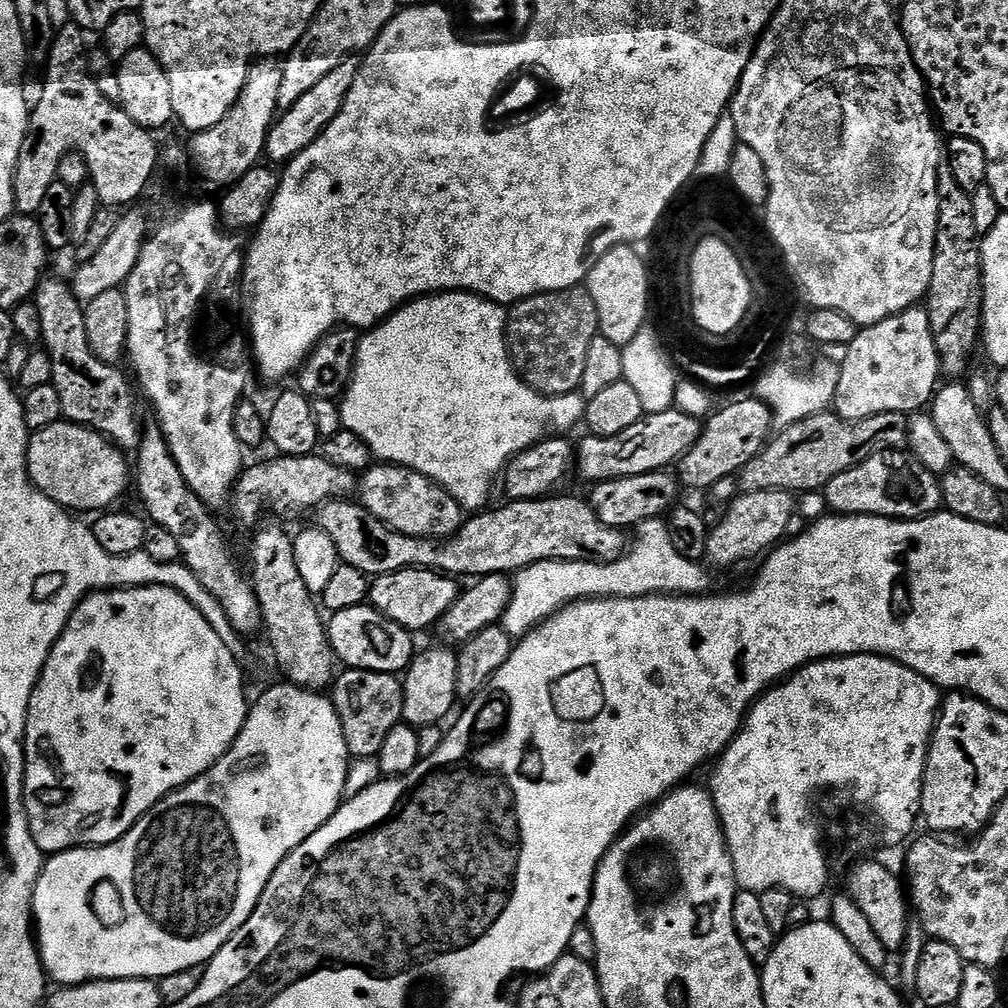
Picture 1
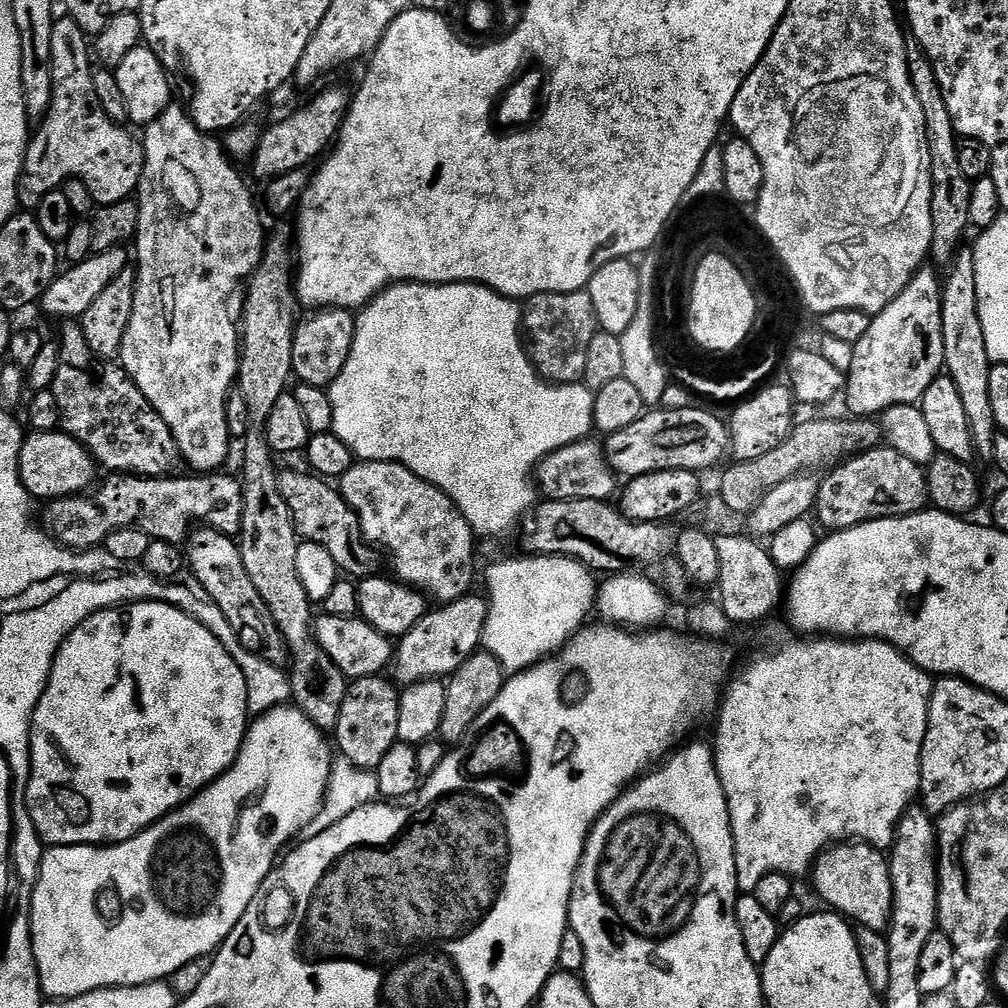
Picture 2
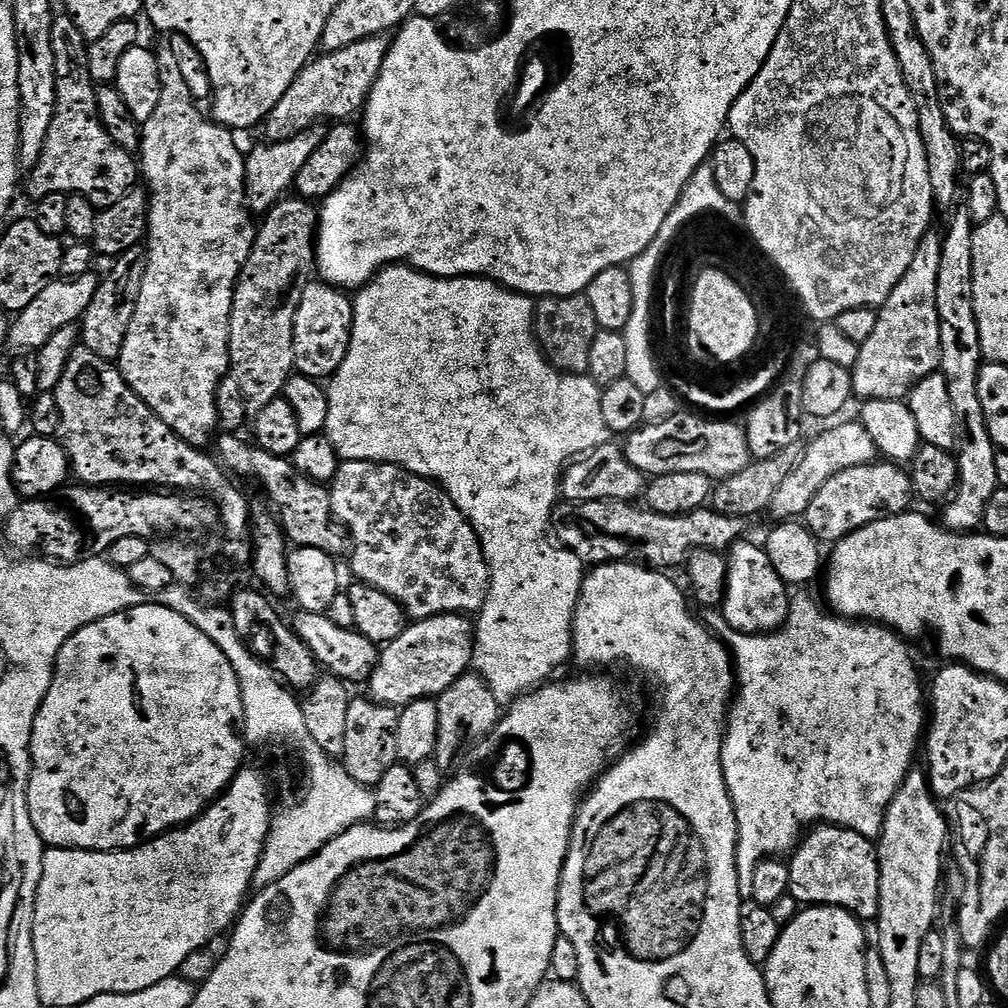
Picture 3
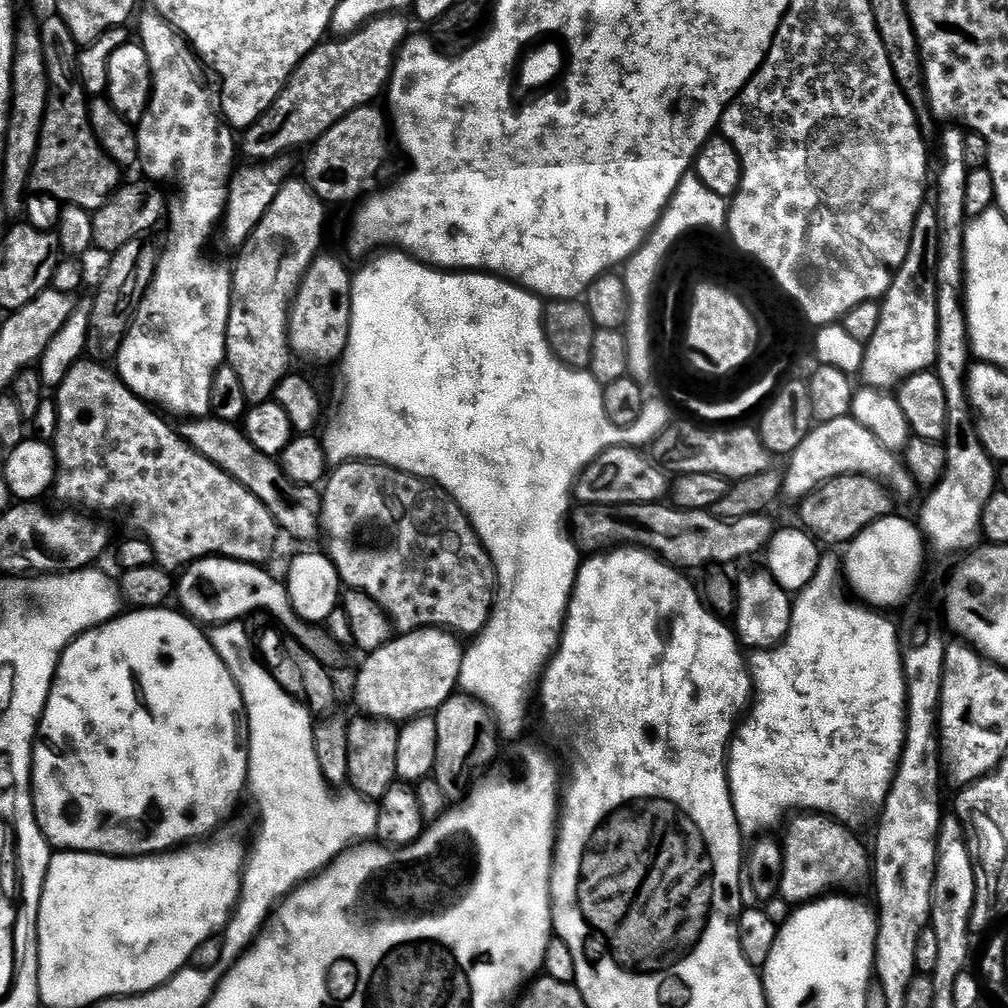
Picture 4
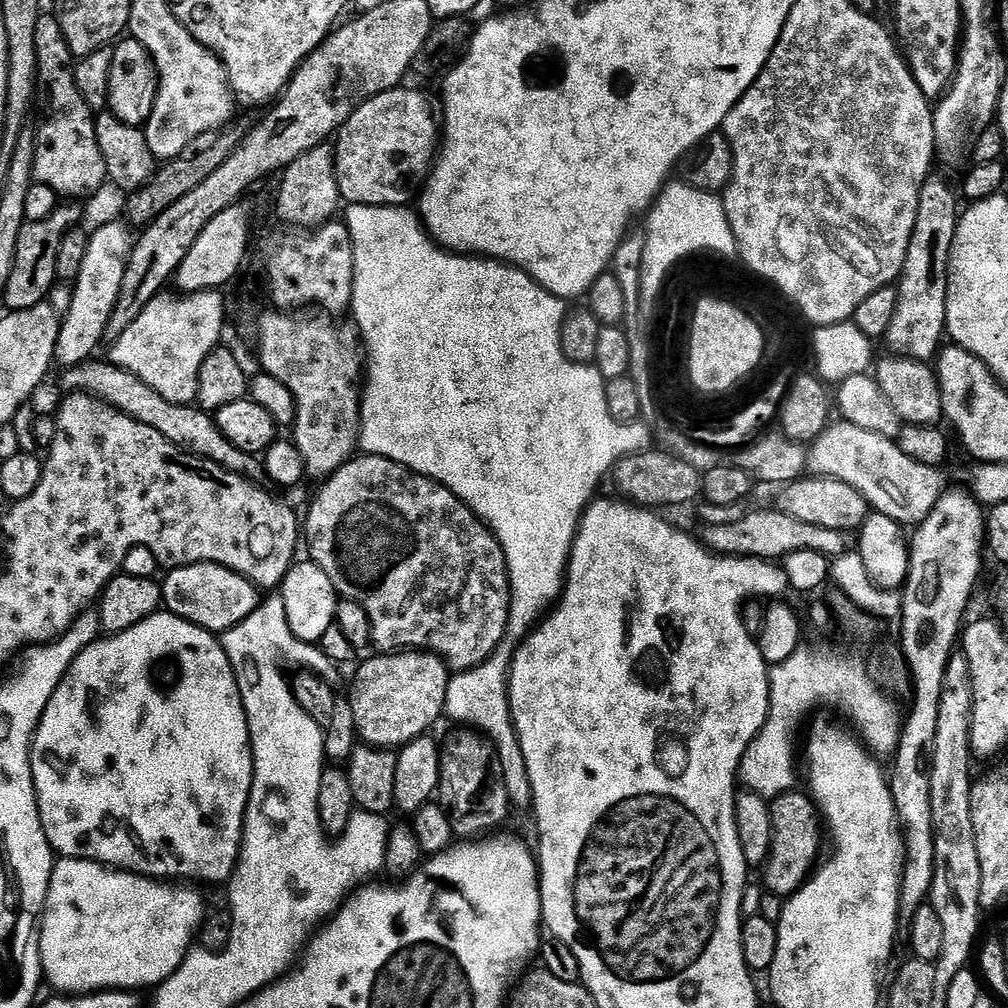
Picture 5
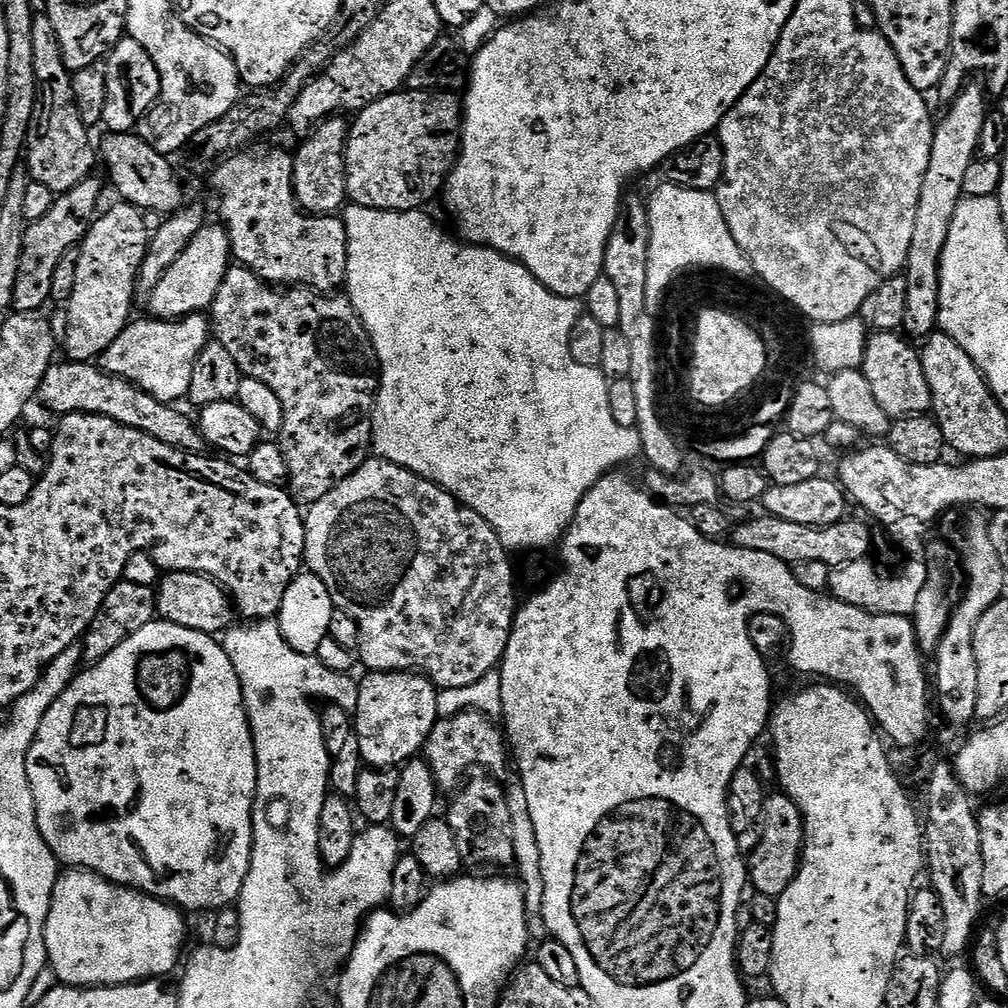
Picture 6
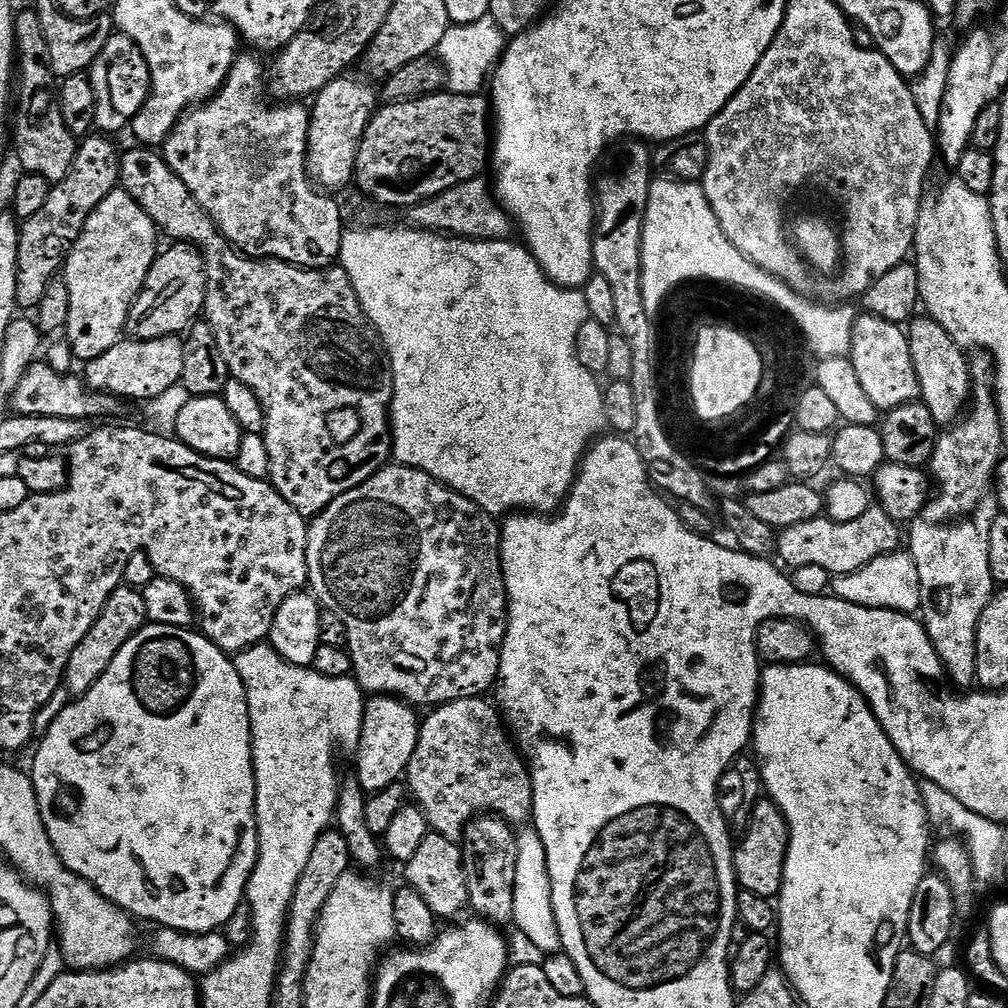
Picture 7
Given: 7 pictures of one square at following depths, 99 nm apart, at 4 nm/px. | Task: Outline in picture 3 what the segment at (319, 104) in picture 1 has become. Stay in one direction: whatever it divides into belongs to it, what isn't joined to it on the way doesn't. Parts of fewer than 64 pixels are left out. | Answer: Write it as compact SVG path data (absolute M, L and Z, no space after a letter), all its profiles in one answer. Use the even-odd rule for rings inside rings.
M323 123L311 124L289 140L263 142L257 148L247 149L244 157L244 196L248 200L249 209L256 214L267 214L282 198L287 197L298 174L302 174L302 166L310 162L314 150L322 146L326 137L328 128Z

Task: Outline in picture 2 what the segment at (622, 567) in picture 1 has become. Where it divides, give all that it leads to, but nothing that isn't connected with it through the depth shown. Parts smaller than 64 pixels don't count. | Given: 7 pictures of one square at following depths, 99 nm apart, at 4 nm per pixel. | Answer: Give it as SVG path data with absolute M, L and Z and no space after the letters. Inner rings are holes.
M523 555L488 568L488 617L482 648L491 652L508 674L525 672L559 652L585 627L598 595L597 577L580 561L570 556Z

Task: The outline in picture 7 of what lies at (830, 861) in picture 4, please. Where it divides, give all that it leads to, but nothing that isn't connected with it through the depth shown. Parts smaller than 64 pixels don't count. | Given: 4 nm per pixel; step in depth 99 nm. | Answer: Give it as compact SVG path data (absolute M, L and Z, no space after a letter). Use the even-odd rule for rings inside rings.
M771 798L760 799L752 811L752 820L741 836L744 837L741 840L739 837L734 848L737 885L750 894L779 897L788 857L788 823L784 811Z

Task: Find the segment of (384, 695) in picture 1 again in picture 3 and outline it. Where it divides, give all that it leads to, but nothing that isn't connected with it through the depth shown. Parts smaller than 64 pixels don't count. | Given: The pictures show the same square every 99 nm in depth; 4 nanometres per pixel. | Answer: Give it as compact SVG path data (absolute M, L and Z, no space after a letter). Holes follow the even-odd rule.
M364 696L353 698L350 710L346 710L346 750L342 763L354 782L375 789L376 784L382 782L382 774L386 774L386 770L398 762L396 755L400 714L393 705Z

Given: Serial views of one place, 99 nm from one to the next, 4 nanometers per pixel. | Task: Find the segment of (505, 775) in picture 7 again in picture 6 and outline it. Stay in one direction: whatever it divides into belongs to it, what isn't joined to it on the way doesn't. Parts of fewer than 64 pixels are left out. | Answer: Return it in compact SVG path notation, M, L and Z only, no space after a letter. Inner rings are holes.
M460 712L456 716L437 719L423 746L422 756L427 760L434 774L437 789L441 793L452 794L461 787L462 781L473 770L500 774L496 772L502 771L504 763L510 760L510 748L506 743L506 736L501 725L493 717L484 716L480 712Z

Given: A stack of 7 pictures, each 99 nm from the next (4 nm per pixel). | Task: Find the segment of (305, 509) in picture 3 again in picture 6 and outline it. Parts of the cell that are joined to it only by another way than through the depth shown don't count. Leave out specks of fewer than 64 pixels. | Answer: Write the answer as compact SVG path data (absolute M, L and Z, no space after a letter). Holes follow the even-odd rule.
M68 360L63 363L52 363L40 383L38 400L41 400L50 411L56 412L55 414L89 412L114 418L114 422L122 422L134 430L142 430L158 438L158 442L166 442L166 446L197 454L205 451L204 436L197 421L193 417L191 420L186 413L179 412L176 404L167 404L146 394L130 381L110 375L95 363L83 360Z

